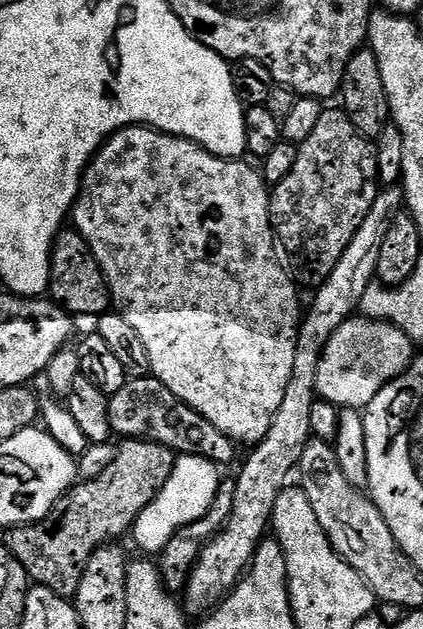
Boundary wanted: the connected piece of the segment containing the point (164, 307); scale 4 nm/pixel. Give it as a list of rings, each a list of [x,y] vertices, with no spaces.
[[[143,125],[123,127],[104,142],[104,146],[97,151],[85,169],[84,180],[80,182],[80,193],[76,197],[76,206],[70,212],[70,219],[71,222],[76,222],[73,223],[75,230],[90,245],[106,277],[115,314],[126,317],[127,323],[136,330],[138,337],[142,337],[142,345],[146,345],[146,353],[150,357],[152,375],[162,381],[162,385],[166,385],[166,389],[170,389],[174,397],[206,417],[206,421],[210,421],[214,429],[218,429],[237,444],[255,445],[264,440],[266,433],[270,433],[274,413],[278,413],[282,397],[286,397],[286,385],[290,385],[290,373],[294,373],[294,349],[302,318],[302,306],[300,307],[301,292],[298,284],[282,262],[276,233],[272,229],[269,184],[265,183],[263,174],[257,168],[255,171],[251,167],[251,162],[244,162],[212,155],[200,144],[189,139],[179,139],[176,135],[168,135],[165,131],[153,131]]]

